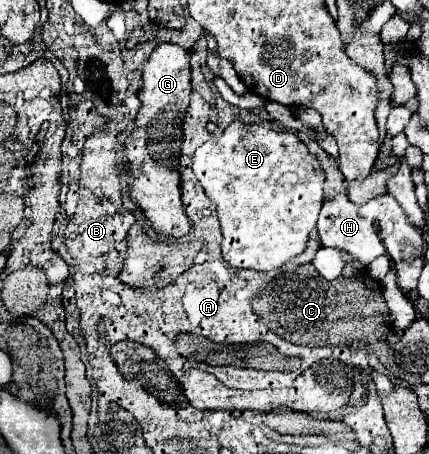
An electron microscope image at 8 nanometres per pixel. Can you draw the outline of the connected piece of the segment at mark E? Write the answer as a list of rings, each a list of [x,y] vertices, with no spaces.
[[[234,120],[220,134],[206,140],[192,158],[192,170],[206,190],[208,198],[216,204],[218,220],[222,224],[222,256],[234,268],[252,268],[268,272],[284,266],[290,258],[300,256],[306,248],[310,232],[324,202],[324,170],[306,144],[288,132],[276,132],[262,124],[246,124]]]

